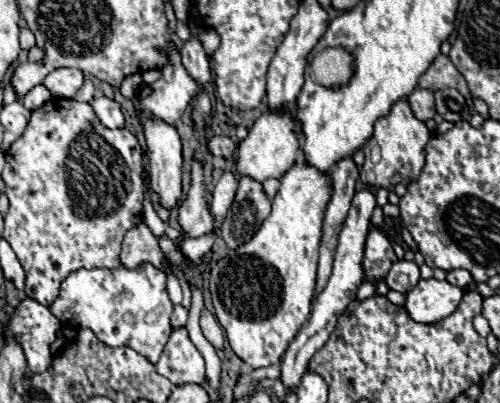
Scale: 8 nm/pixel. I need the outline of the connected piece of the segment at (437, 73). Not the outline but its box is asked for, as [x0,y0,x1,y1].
[419,55,471,99]

